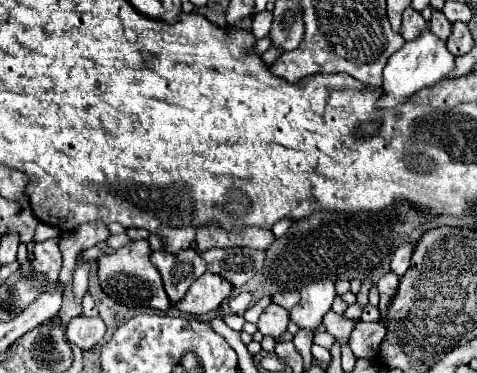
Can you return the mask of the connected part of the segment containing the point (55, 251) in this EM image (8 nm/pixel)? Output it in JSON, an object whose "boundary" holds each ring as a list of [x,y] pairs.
{"boundary":[[[49,239],[45,243],[35,243],[35,261],[33,269],[35,273],[41,273],[47,277],[47,281],[57,281],[59,269],[61,269],[61,251],[59,251],[59,239]]]}

